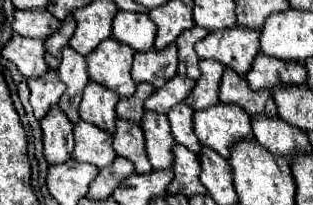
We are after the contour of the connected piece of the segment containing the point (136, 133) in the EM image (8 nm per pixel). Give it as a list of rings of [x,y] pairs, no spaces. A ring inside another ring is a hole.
[[[116,119],[114,151],[116,151],[116,155],[130,159],[138,173],[152,171],[148,155],[146,155],[146,147],[144,147],[144,133],[138,123]]]

